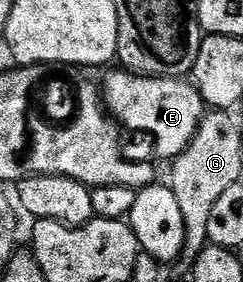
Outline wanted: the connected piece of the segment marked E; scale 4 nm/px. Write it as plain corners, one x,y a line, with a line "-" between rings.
117,71
110,73
100,84
102,100
109,112
123,126
139,129
154,136
154,149
165,159
178,157
188,147
202,122
207,105
198,94
198,88
181,77
145,77
143,73

